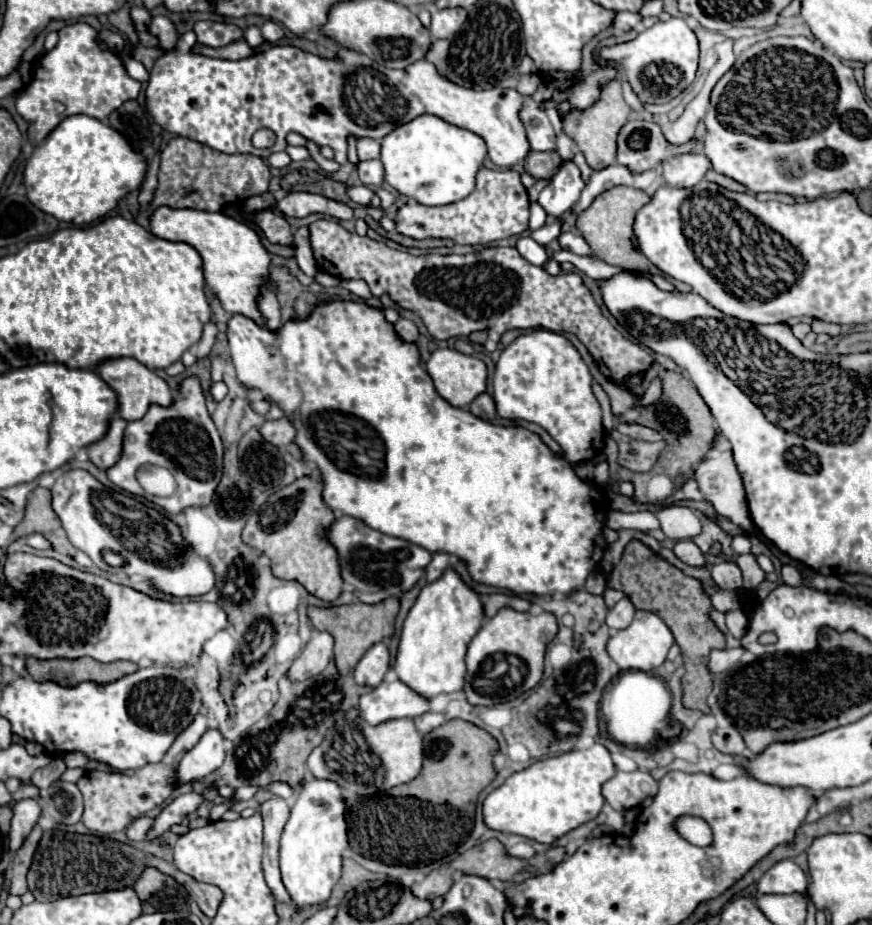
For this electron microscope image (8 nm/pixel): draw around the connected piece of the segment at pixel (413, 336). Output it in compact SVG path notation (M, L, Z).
M400 319L394 327L398 329L398 333L400 333L400 337L402 337L404 341L416 341L416 339L418 339L418 327L416 327L412 321Z

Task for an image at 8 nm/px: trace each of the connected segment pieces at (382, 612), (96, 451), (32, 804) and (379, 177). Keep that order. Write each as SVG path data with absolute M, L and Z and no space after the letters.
M390 597L390 601L382 601L378 605L366 605L366 603L356 601L356 605L352 603L352 605L326 607L326 609L308 607L308 617L318 631L326 631L334 637L336 669L340 675L348 675L356 667L360 657L366 653L366 649L370 649L374 643L382 641L384 637L392 637L398 607L400 607L398 599Z
M122 417L110 419L108 433L100 441L96 441L96 443L92 443L92 445L86 447L90 461L98 469L108 469L110 465L114 465L114 461L118 461L118 457L122 453L124 427L126 427L126 421Z
M24 799L14 805L14 817L12 817L12 829L10 829L10 851L18 851L22 847L22 843L34 829L38 817L40 817L38 801Z
M380 159L360 161L360 163L358 163L358 175L360 175L360 181L362 181L366 187L380 185L380 183L384 181L384 167L382 167L382 161L380 161Z

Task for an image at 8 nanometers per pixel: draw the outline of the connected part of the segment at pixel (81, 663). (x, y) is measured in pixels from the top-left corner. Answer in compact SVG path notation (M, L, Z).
M26 657L26 671L34 681L52 679L60 685L78 685L82 681L116 681L128 673L134 673L138 667L130 661L112 661L100 663L92 657L80 659L36 659Z

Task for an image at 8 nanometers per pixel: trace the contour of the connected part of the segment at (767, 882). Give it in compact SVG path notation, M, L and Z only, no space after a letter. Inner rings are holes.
M784 859L772 865L758 883L758 893L764 895L782 895L782 893L806 893L808 877L804 871L792 861Z

